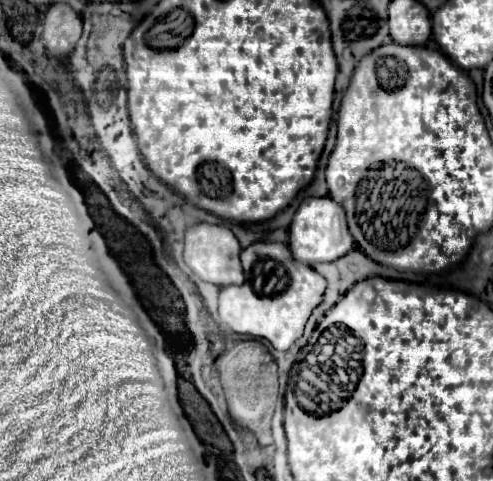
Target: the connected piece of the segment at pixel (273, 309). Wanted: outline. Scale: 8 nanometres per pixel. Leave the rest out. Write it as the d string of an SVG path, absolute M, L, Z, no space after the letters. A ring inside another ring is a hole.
M253 242L241 252L243 270L247 274L245 284L241 286L225 286L219 294L219 324L237 334L251 334L255 338L265 338L277 350L289 350L295 340L303 336L303 328L311 316L311 312L321 304L323 292L327 288L327 280L317 274L311 266L297 262L291 256L291 250L281 242ZM261 258L273 258L287 268L289 288L277 294L257 294L253 290L253 272L251 268Z

